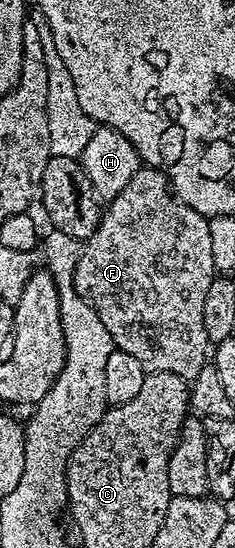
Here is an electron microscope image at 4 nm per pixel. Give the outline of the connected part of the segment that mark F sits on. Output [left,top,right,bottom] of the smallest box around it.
[73,168,214,380]

